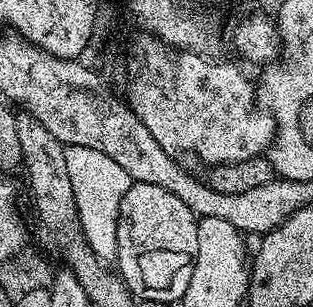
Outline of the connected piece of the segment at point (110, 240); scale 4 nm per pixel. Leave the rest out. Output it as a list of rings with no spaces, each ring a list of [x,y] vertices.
[[[84,145],[66,147],[68,173],[72,175],[74,196],[78,205],[78,216],[82,222],[82,229],[86,232],[86,240],[91,249],[103,261],[110,261],[117,256],[118,242],[116,241],[116,225],[120,213],[120,201],[124,193],[128,193],[131,180],[112,157],[102,151],[88,149]]]

